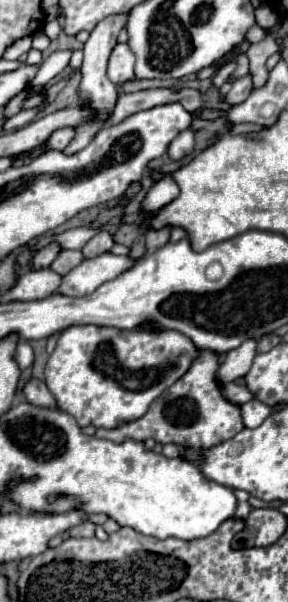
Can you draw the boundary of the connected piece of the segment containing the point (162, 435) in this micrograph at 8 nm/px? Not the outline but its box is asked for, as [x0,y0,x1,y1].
[95,351,243,449]

